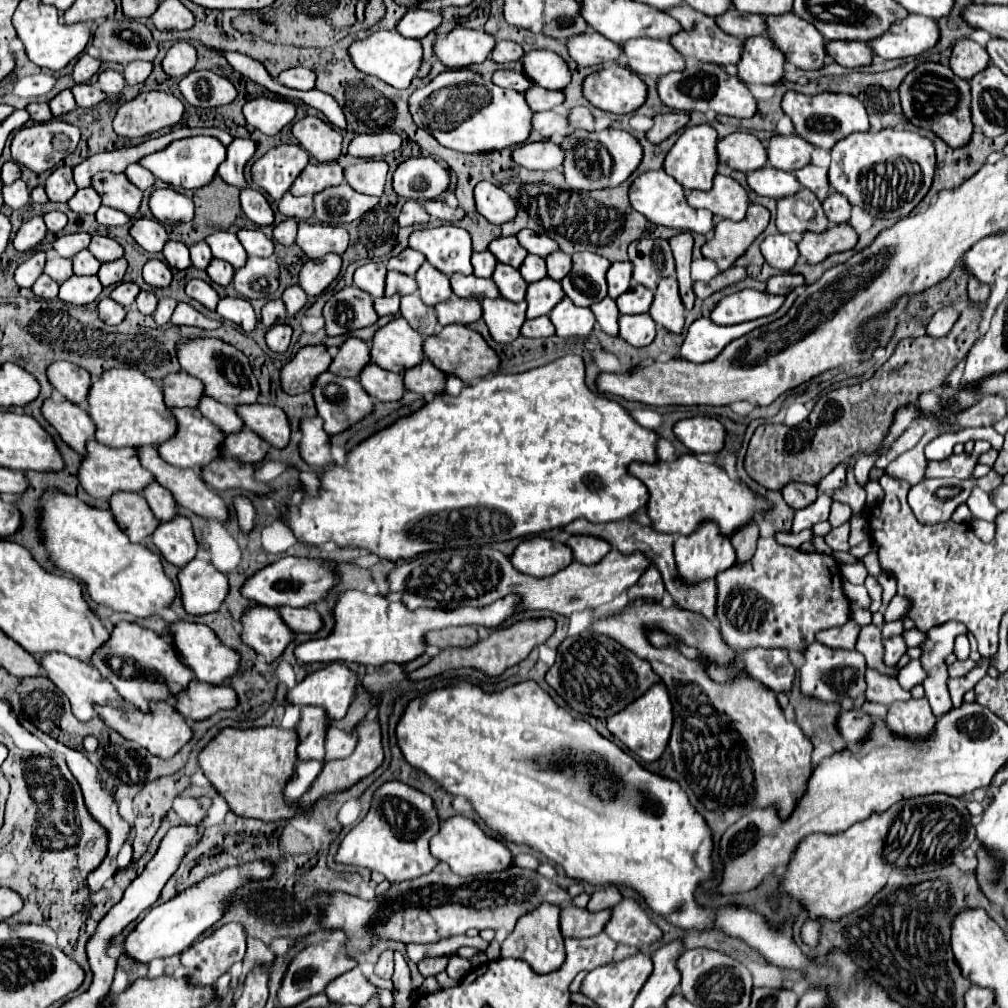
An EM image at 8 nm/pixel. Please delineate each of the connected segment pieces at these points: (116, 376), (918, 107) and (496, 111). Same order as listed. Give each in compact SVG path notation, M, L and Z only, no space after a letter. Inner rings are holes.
M133 367L103 371L103 375L89 387L87 405L89 405L89 417L97 427L95 439L111 449L159 445L161 441L173 437L177 429L175 417L163 403L161 385Z
M919 63L905 75L899 85L899 97L905 117L921 129L929 129L939 135L949 147L961 147L973 133L969 117L969 81L957 77L949 67L941 63Z
M467 67L447 69L439 73L435 79L431 79L427 85L415 89L413 95L409 97L409 111L417 127L429 131L443 147L449 147L461 153L487 153L487 151L519 145L529 137L529 131L531 131L531 125L529 125L531 109L527 107L525 97L517 91L507 91L493 85L491 81L485 81L479 73Z

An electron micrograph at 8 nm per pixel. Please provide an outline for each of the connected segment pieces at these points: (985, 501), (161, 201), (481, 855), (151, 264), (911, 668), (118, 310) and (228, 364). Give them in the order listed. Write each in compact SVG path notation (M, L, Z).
M975 489L971 492L966 504L968 505L973 517L977 519L985 519L985 521L993 521L993 517L999 513L997 507L989 501L989 495L981 489Z
M171 187L153 189L149 207L155 219L161 223L181 223L191 221L193 217L193 201Z
M453 815L441 821L437 835L431 839L431 855L447 863L455 875L463 875L463 877L479 875L479 873L493 873L511 865L509 849L501 841L487 837L473 819L467 819L461 815Z
M149 259L143 267L143 279L153 287L167 287L171 283L171 269L159 259Z
M911 659L911 661L909 661L903 669L899 669L899 673L897 673L897 681L899 681L901 685L905 685L907 691L909 691L913 685L923 683L923 679L925 679L925 671L923 671L919 659Z
M105 297L99 301L99 317L107 323L107 325L119 325L127 315L127 309L121 307L117 301L113 301L111 297Z
M183 337L177 343L177 361L185 373L197 377L203 383L205 395L213 397L215 401L219 401L223 405L233 407L233 405L257 401L259 385L251 371L249 359L233 345L229 345L221 339L215 339L215 337L195 337L195 339Z

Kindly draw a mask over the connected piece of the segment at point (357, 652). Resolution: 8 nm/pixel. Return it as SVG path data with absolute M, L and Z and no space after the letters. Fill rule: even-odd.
M337 591L333 617L335 631L323 639L309 639L295 647L295 657L301 663L359 663L369 667L379 667L383 663L409 663L423 653L423 635L427 631L445 629L453 625L479 625L479 627L499 627L517 605L517 597L509 595L495 601L489 607L473 609L461 607L453 611L445 609L417 609L409 611L401 601L387 601L383 595L367 595L363 591Z

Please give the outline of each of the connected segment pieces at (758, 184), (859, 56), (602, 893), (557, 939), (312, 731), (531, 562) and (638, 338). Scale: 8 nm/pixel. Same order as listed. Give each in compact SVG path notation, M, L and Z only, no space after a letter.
M771 165L751 171L747 175L747 185L757 195L765 195L765 197L773 197L773 199L793 195L793 193L797 193L797 189L801 189L801 183L795 179L793 173L773 169Z
M827 41L825 51L843 67L861 67L871 63L871 49L863 41Z
M609 887L609 889L597 889L591 893L591 899L587 903L587 911L595 913L595 911L603 911L609 909L613 905L617 905L617 901L621 901L621 893L617 887Z
M541 903L533 913L527 913L517 921L513 933L501 943L501 957L525 959L537 973L551 973L565 961L563 935L559 931L559 907L551 903Z
M301 707L301 719L295 727L299 737L297 757L301 761L305 759L321 761L325 757L325 747L323 747L325 729L327 729L327 719L321 707Z
M531 537L521 541L509 559L511 565L525 575L547 577L569 565L573 555L563 543L545 537Z
M619 315L619 337L635 347L645 347L655 337L655 321L651 315Z

